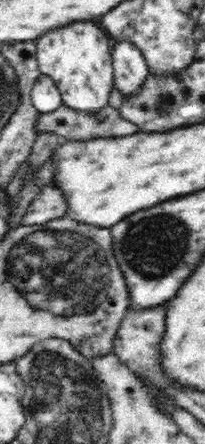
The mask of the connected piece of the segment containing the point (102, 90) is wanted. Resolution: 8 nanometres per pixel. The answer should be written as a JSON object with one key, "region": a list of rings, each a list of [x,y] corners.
{"region":[[[75,22],[41,36],[35,55],[42,74],[57,85],[63,105],[82,113],[96,113],[109,105],[114,88],[112,47],[113,42],[95,22]]]}

